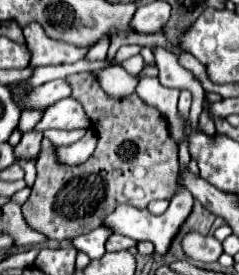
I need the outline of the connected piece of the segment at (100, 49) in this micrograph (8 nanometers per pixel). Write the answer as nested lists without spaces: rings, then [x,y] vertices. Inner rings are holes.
[[[104,36],[104,38],[102,38],[102,42],[98,42],[96,46],[92,46],[92,48],[88,50],[88,54],[86,54],[86,60],[94,62],[94,60],[102,60],[102,58],[106,58],[108,44],[110,44],[110,37]]]

